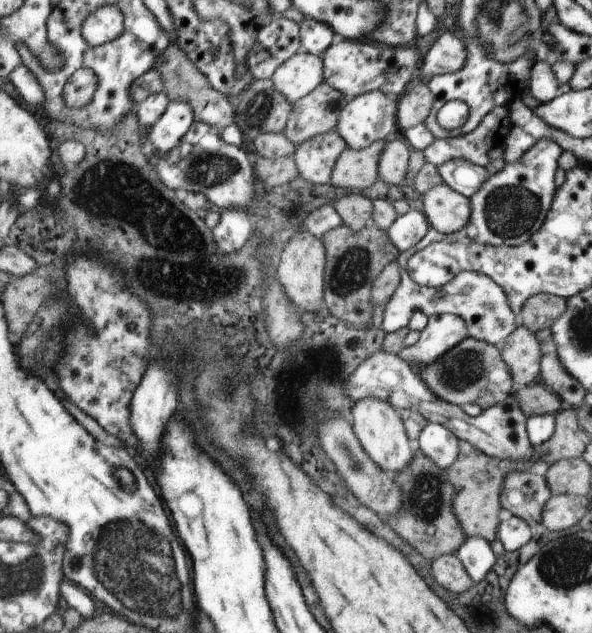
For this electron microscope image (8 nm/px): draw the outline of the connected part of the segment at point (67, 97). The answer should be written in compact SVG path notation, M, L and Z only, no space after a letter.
M82 68L76 71L64 88L64 101L69 108L83 108L95 98L99 79L95 71Z

